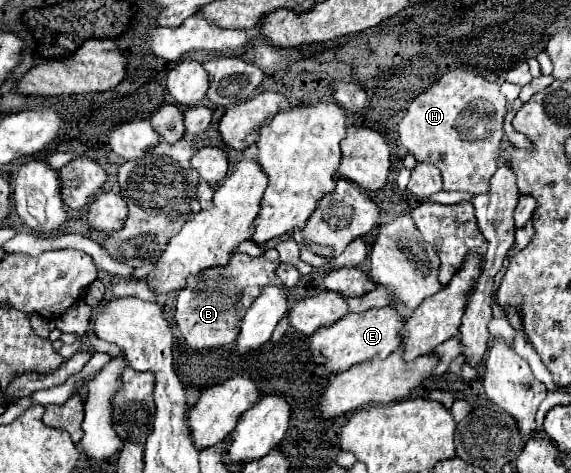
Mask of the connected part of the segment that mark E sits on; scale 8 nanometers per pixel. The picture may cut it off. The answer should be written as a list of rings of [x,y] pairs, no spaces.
[[[392,306],[374,308],[366,314],[346,314],[332,326],[322,326],[308,340],[308,350],[312,362],[318,366],[326,366],[330,372],[344,372],[350,366],[368,362],[372,358],[386,358],[394,350],[400,348],[400,328],[404,320]]]

